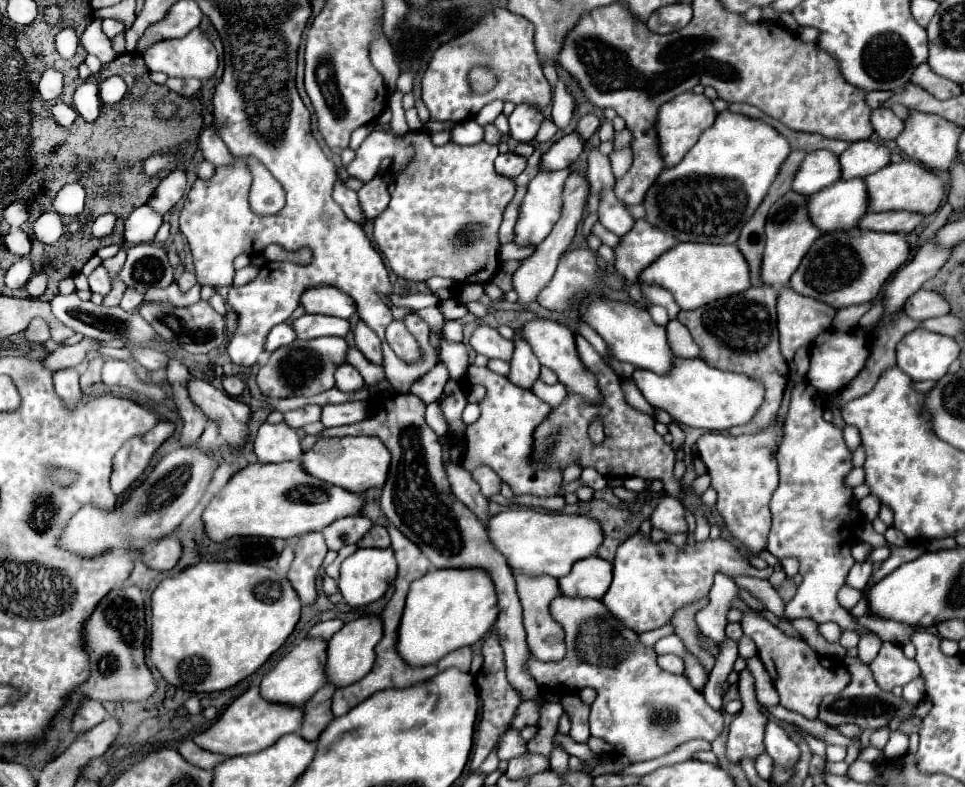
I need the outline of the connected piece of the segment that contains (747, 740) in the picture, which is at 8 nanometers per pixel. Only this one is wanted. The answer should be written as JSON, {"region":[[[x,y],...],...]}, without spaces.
{"region":[[[748,669],[740,673],[738,689],[744,707],[730,725],[728,751],[726,751],[730,761],[740,761],[742,757],[756,759],[760,753],[764,753],[764,725],[768,721],[756,699],[754,677]]]}

